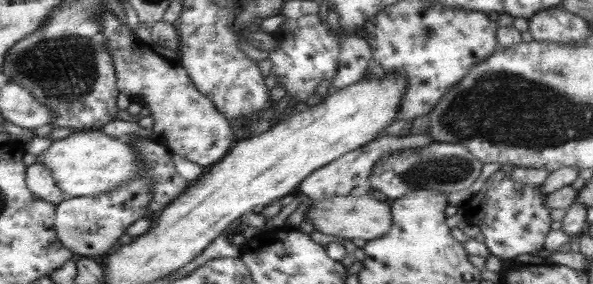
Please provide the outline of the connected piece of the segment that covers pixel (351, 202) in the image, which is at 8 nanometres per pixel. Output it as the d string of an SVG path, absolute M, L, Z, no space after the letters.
M368 194L361 197L339 196L327 200L315 200L305 219L312 221L315 232L334 235L341 240L367 242L379 239L392 230L394 216L390 206L390 201L379 201Z

